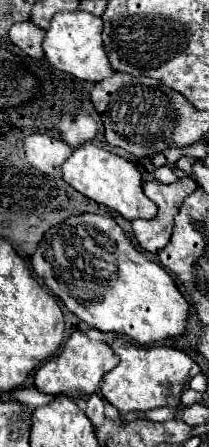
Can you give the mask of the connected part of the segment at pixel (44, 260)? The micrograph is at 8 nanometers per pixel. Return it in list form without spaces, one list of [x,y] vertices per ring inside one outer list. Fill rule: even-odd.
[[[79,214],[65,222],[49,228],[35,254],[31,256],[31,266],[43,284],[61,298],[61,302],[85,324],[101,332],[121,332],[133,340],[147,344],[169,336],[179,336],[185,332],[185,320],[189,314],[189,302],[183,298],[173,278],[159,266],[141,254],[131,240],[123,234],[119,224],[111,216],[101,214]]]

